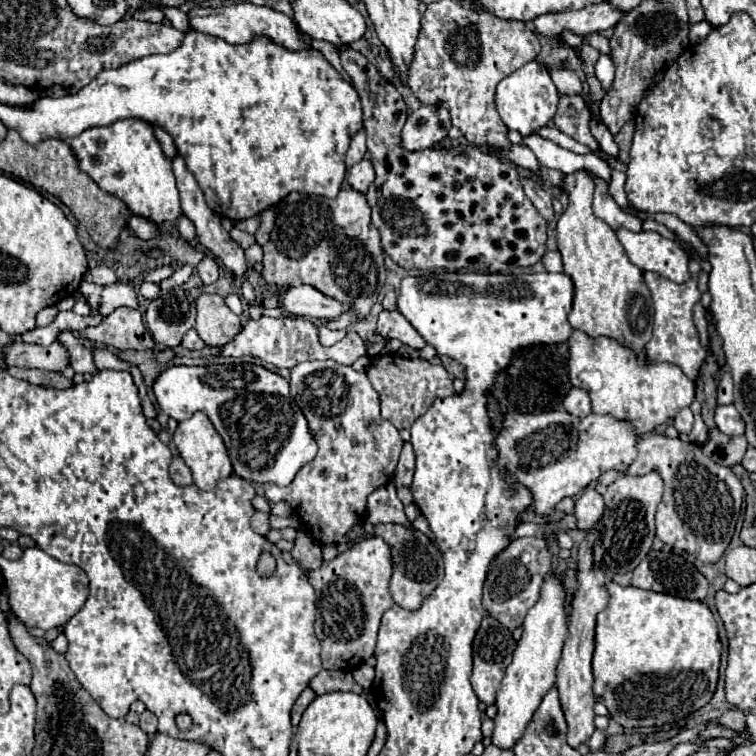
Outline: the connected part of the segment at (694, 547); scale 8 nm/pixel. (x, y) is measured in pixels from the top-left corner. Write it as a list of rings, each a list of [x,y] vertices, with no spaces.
[[[644,435],[638,441],[638,459],[624,471],[606,471],[598,483],[610,485],[618,475],[646,475],[652,469],[660,471],[664,479],[664,497],[656,513],[656,537],[682,549],[702,563],[716,563],[730,545],[736,521],[740,517],[744,487],[728,467],[718,467],[702,455],[694,443],[670,439],[666,435]]]

